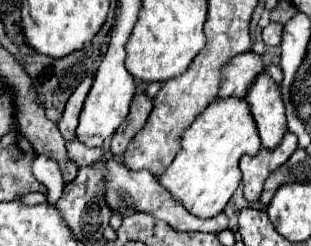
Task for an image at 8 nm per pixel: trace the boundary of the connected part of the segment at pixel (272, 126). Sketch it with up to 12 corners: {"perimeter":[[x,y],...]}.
{"perimeter":[[268,73],[250,101],[262,147],[274,149],[288,131],[280,87]]}

